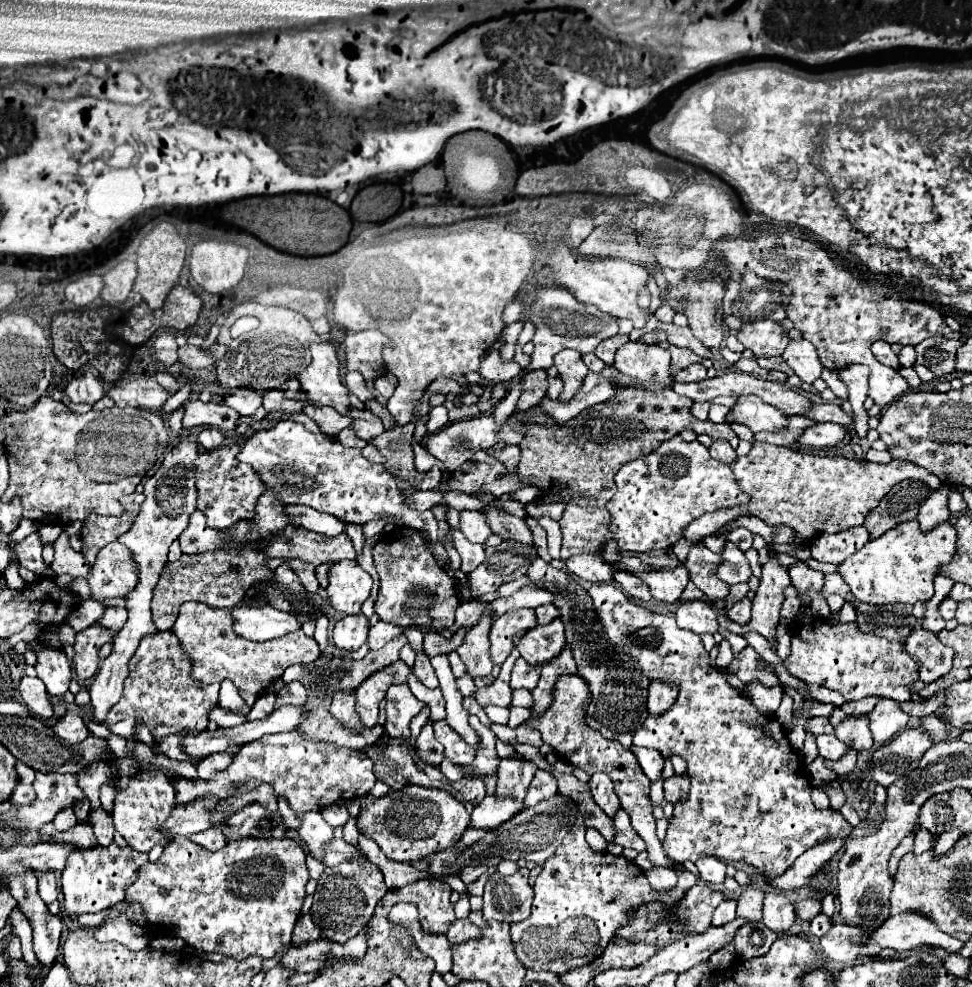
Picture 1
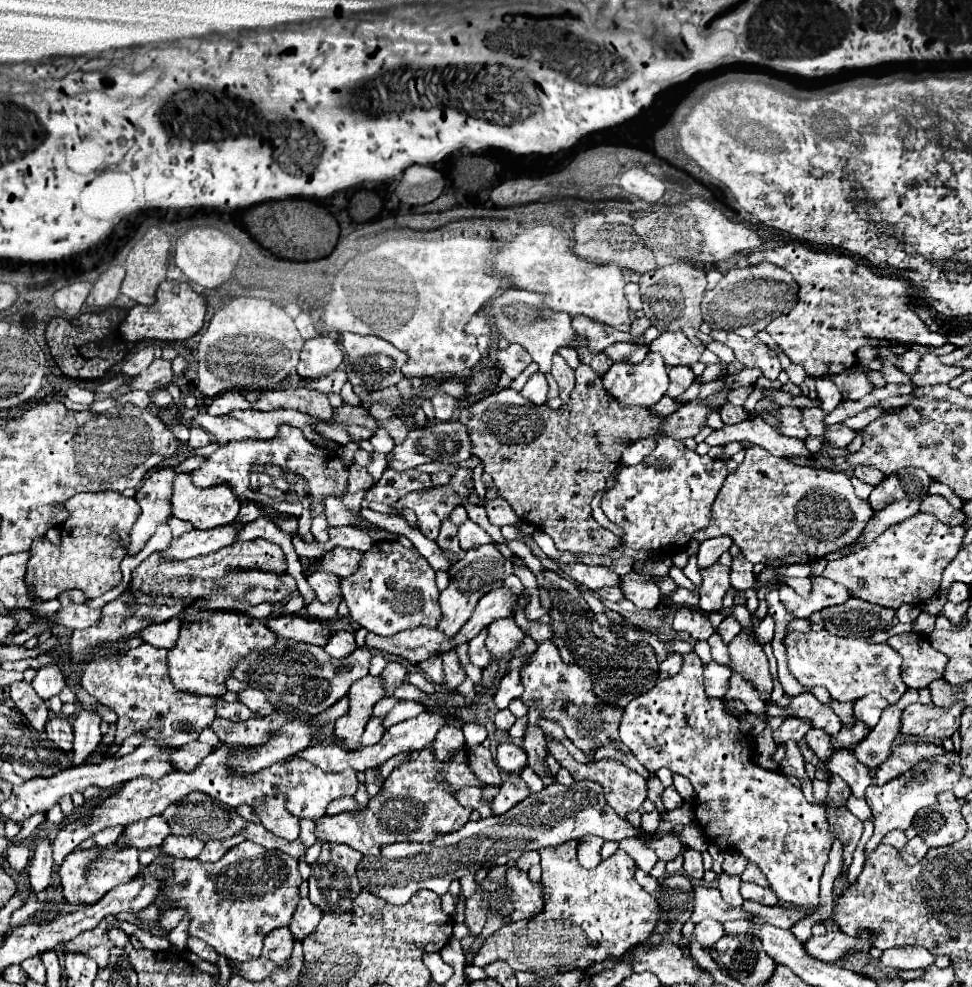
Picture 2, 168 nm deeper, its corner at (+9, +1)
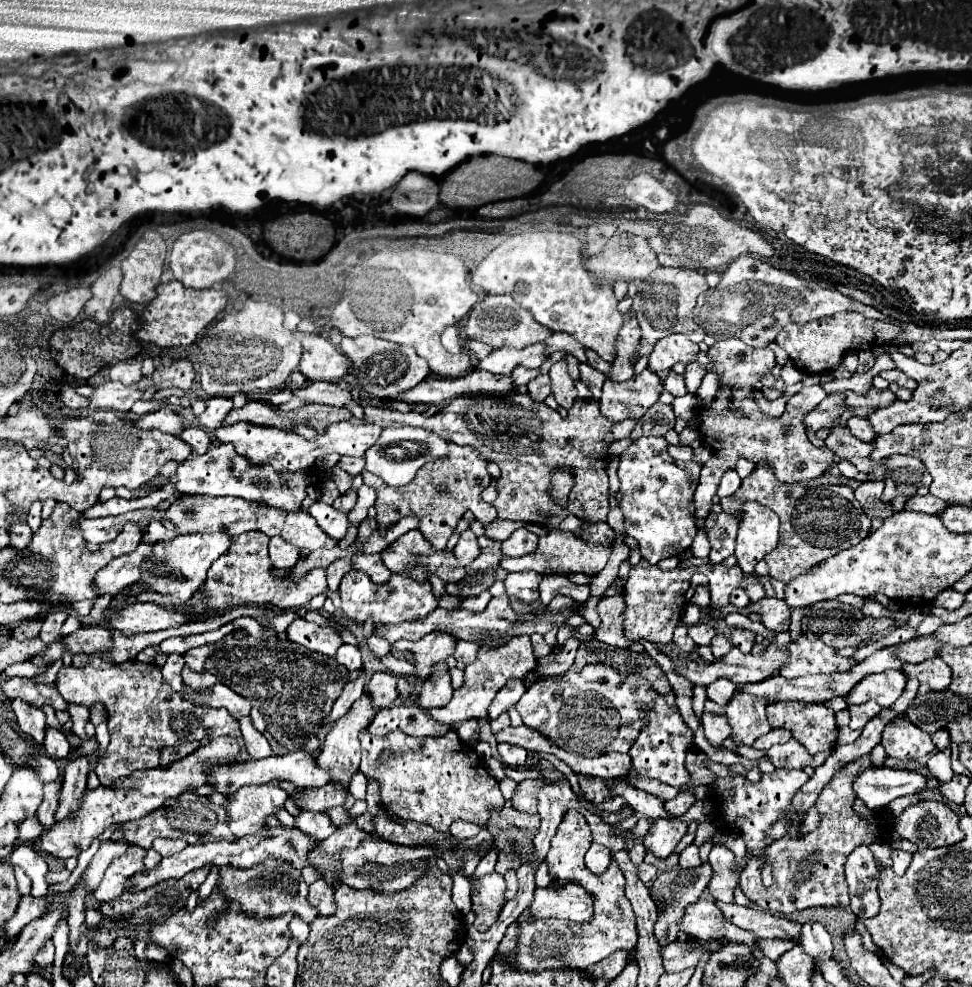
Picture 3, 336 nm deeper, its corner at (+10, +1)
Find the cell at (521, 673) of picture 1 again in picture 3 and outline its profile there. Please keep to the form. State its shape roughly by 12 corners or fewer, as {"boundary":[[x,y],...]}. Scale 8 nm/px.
{"boundary":[[509,679],[495,695],[489,717],[513,707],[525,693],[521,679]]}

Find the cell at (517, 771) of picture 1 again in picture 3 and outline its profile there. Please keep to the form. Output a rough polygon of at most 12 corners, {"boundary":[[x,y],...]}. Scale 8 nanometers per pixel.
{"boundary":[[499,743],[499,755],[507,767],[521,767],[527,751]]}

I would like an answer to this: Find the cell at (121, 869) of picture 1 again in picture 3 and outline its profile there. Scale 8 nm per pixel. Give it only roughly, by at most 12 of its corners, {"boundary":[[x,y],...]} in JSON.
{"boundary":[[133,847],[107,867],[93,893],[111,901],[143,867],[145,849]]}

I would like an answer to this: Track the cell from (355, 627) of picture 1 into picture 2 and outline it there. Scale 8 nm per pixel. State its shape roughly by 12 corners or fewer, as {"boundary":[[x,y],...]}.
{"boundary":[[336,631],[324,647],[334,659],[356,651],[354,635]]}

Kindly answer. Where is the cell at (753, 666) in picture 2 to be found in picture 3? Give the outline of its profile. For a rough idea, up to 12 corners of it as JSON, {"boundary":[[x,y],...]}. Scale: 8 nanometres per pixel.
{"boundary":[[737,689],[725,705],[737,743],[769,733],[767,699]]}

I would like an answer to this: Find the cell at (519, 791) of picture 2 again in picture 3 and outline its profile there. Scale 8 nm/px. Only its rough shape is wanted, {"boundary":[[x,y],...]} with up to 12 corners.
{"boundary":[[533,779],[517,783],[511,805],[537,813]]}

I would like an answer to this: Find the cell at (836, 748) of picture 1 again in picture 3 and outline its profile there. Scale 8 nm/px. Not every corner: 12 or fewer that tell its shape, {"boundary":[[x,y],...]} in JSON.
{"boundary":[[871,767],[853,791],[871,811],[927,789],[917,771]]}

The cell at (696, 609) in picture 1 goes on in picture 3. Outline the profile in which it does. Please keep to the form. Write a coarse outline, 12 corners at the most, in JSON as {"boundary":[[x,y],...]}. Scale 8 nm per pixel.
{"boundary":[[709,623],[689,627],[689,637],[697,645],[709,645],[715,629]]}

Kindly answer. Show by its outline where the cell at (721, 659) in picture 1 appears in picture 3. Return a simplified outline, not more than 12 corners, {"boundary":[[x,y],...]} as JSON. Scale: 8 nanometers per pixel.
{"boundary":[[719,677],[707,685],[707,697],[725,705],[737,685]]}

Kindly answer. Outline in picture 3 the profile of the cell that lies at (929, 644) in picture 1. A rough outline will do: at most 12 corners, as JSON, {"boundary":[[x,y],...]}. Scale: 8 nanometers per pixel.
{"boundary":[[939,657],[903,663],[903,673],[945,691],[949,665]]}

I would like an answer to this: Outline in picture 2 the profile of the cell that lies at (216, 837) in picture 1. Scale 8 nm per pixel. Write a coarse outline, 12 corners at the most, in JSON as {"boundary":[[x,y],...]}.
{"boundary":[[168,835],[162,851],[194,859],[204,843],[194,837]]}

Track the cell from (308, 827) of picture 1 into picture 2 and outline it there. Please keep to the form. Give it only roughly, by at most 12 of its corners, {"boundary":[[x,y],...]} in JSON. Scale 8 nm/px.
{"boundary":[[286,797],[252,805],[258,823],[294,841],[298,817],[286,811]]}

